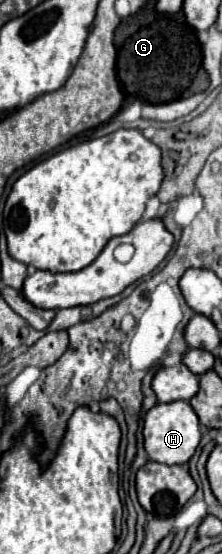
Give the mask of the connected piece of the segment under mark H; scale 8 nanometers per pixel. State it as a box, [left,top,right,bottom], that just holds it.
[144,401,200,465]

